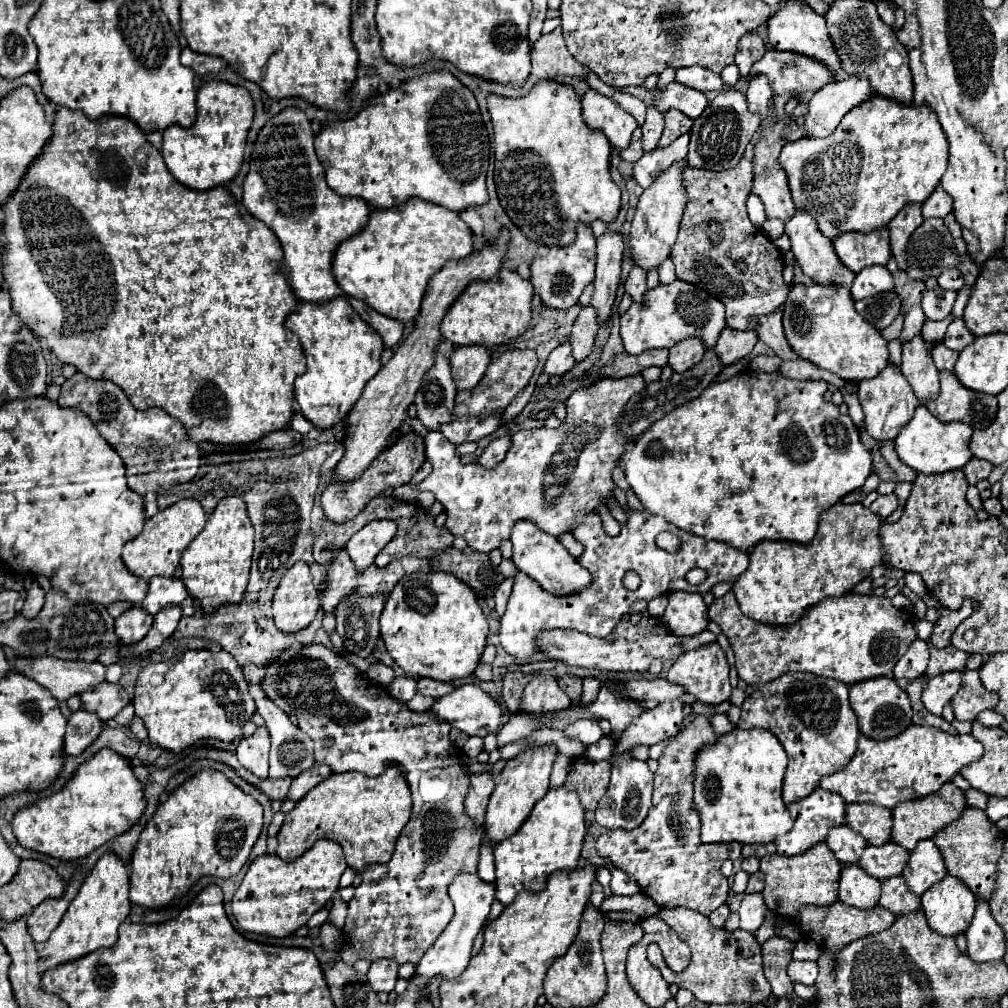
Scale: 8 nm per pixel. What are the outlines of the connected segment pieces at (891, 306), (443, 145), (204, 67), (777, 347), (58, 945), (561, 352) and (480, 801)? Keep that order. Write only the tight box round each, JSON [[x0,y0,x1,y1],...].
[[855,291,903,329],[315,71,489,211],[181,47,223,75],[757,309,801,361],[39,851,131,971],[543,341,575,377],[465,773,495,827]]

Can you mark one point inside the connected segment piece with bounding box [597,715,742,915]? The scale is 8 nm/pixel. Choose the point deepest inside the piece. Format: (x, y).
(665, 855)

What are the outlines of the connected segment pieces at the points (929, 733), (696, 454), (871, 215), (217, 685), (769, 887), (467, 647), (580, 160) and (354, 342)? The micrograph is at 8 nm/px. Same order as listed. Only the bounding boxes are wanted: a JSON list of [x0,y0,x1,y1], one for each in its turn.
[[819,725,983,809],[619,371,871,551],[779,93,947,239],[133,649,255,753],[759,843,841,919],[381,573,487,681],[487,81,621,245],[285,297,383,429]]

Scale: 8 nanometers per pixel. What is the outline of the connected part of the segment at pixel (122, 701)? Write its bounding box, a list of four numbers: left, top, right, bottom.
[81,683,129,721]

